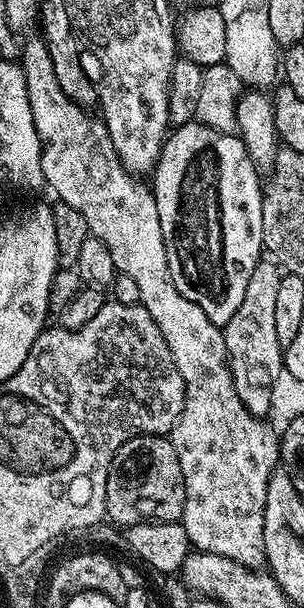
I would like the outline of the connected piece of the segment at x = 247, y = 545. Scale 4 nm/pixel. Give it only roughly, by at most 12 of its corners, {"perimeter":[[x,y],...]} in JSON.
{"perimeter":[[20,64],[42,175],[140,290],[184,379],[168,434],[194,549],[266,565],[279,434],[223,326],[168,271],[156,199],[106,122]]}

